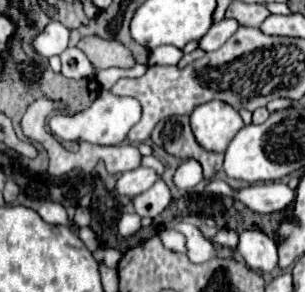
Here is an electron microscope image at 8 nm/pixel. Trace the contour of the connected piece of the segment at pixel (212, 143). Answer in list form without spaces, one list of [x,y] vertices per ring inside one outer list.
[[[208,101],[190,115],[198,145],[206,151],[224,153],[234,135],[244,127],[240,113],[222,101]]]

